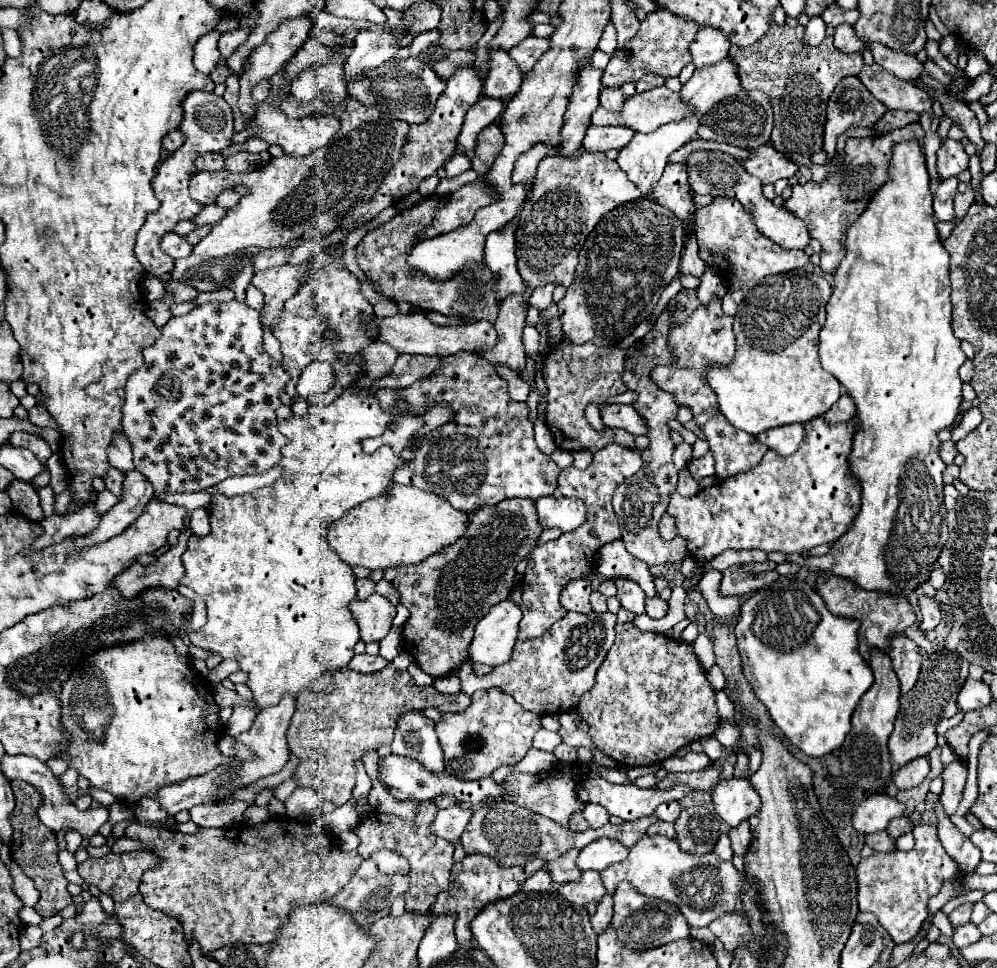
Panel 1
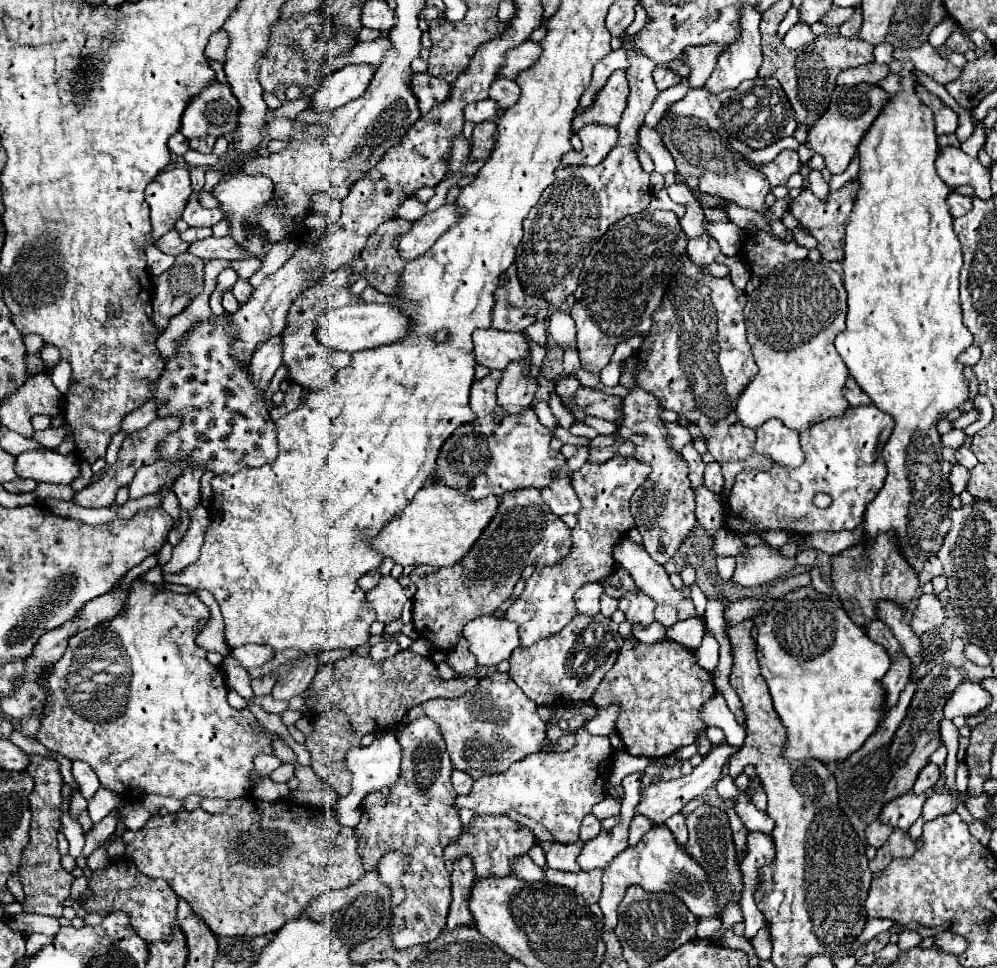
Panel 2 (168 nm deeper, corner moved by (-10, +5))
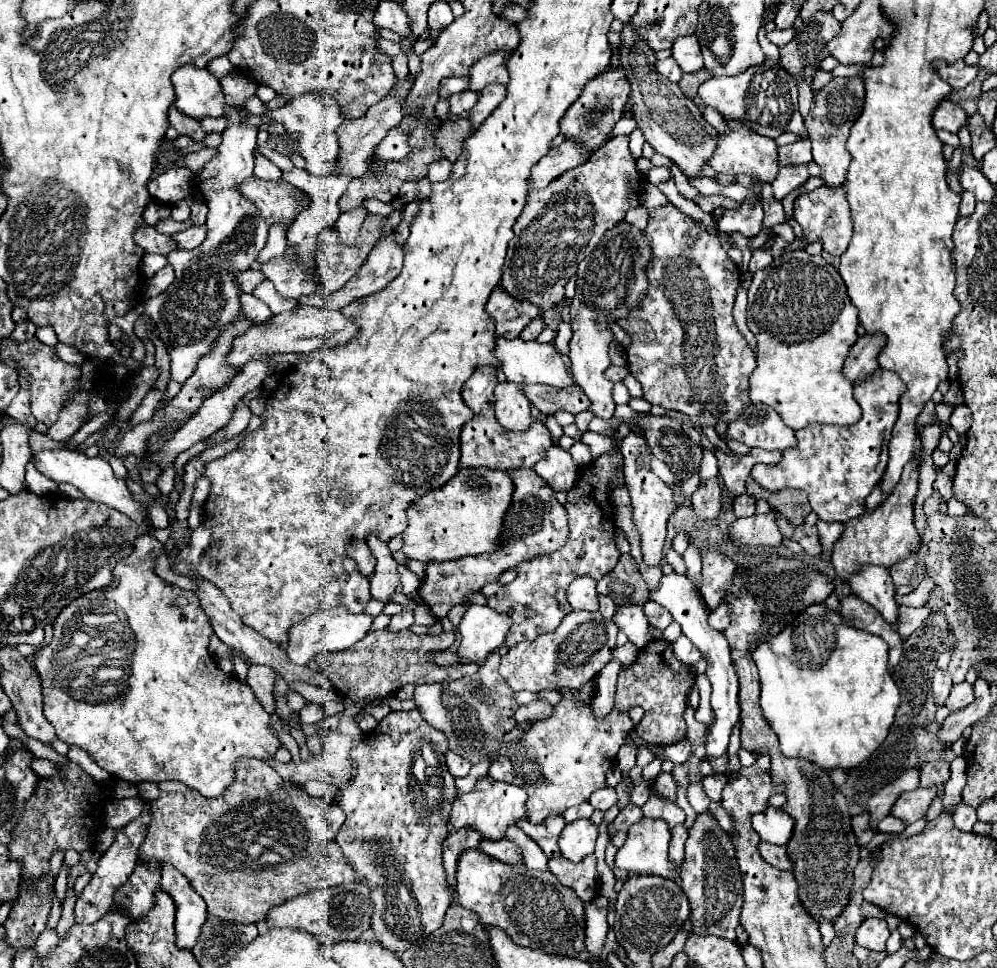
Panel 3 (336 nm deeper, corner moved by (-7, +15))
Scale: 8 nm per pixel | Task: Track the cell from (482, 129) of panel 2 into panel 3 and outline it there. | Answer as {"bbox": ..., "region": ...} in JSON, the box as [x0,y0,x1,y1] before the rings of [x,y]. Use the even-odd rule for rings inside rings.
{"bbox":[435,117,471,163],"region":[[[465,117],[459,119],[449,119],[435,131],[435,145],[443,151],[443,157],[449,163],[455,163],[463,141],[471,135],[471,123]]]}

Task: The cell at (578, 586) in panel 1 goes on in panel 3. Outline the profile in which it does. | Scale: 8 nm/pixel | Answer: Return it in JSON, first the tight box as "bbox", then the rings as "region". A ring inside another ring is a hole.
{"bbox":[567,577,599,611],"region":[[[577,577],[569,589],[567,589],[567,601],[571,607],[585,609],[585,611],[597,611],[599,601],[597,601],[597,591],[595,591],[595,579],[591,577]]]}

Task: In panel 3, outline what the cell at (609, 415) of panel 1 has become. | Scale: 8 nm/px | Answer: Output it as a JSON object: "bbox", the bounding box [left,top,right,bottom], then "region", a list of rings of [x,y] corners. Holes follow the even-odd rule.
{"bbox":[523,385,589,415],"region":[[[523,385],[523,393],[527,395],[529,403],[543,415],[553,415],[557,411],[569,411],[577,415],[589,407],[589,399],[579,389],[579,385],[565,389],[555,389],[549,385]]]}

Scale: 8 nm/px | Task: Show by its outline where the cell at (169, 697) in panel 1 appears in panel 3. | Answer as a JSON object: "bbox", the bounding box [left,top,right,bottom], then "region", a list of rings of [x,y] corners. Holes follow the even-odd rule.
{"bbox":[33,535,281,797],"region":[[[153,535],[137,537],[133,551],[127,557],[123,557],[123,561],[119,561],[119,565],[115,565],[115,569],[111,573],[113,575],[111,585],[107,585],[103,589],[95,589],[91,593],[85,593],[75,603],[67,605],[59,613],[59,617],[53,621],[51,643],[47,647],[39,649],[33,657],[33,665],[39,671],[41,683],[43,683],[43,697],[45,697],[43,713],[47,717],[47,721],[55,727],[55,733],[61,741],[65,741],[67,745],[79,745],[85,753],[89,753],[89,757],[101,769],[105,769],[113,777],[119,777],[119,779],[135,783],[135,785],[139,785],[143,781],[161,783],[165,779],[175,779],[175,781],[189,785],[191,789],[199,791],[205,797],[219,797],[223,793],[223,789],[227,789],[227,785],[233,783],[235,765],[237,765],[239,757],[257,757],[257,759],[265,757],[265,759],[269,759],[269,757],[275,757],[281,743],[269,727],[269,713],[261,707],[261,703],[253,695],[251,687],[233,675],[225,675],[219,669],[217,661],[209,655],[207,645],[209,645],[209,637],[213,635],[213,629],[211,629],[209,619],[207,619],[205,611],[201,609],[195,593],[185,591],[177,585],[171,585],[155,575],[155,561],[153,559],[157,559],[161,553],[163,553],[163,543],[157,541]]]}

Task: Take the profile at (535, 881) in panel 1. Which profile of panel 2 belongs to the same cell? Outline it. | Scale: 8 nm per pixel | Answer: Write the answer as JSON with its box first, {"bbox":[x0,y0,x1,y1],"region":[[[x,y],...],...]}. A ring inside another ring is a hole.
{"bbox":[512,857,546,881],"region":[[[520,857],[516,861],[512,861],[512,867],[516,869],[516,877],[524,879],[524,881],[544,881],[546,879],[546,871],[538,865],[534,865],[534,861],[530,857]]]}

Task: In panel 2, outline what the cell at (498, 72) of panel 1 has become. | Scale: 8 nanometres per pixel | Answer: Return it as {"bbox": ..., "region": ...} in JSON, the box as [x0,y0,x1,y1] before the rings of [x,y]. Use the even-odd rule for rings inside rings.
{"bbox":[490,77,520,109],"region":[[[496,77],[494,83],[490,85],[490,99],[498,101],[500,109],[508,109],[512,107],[520,97],[520,89],[518,83],[514,79],[500,79]]]}

